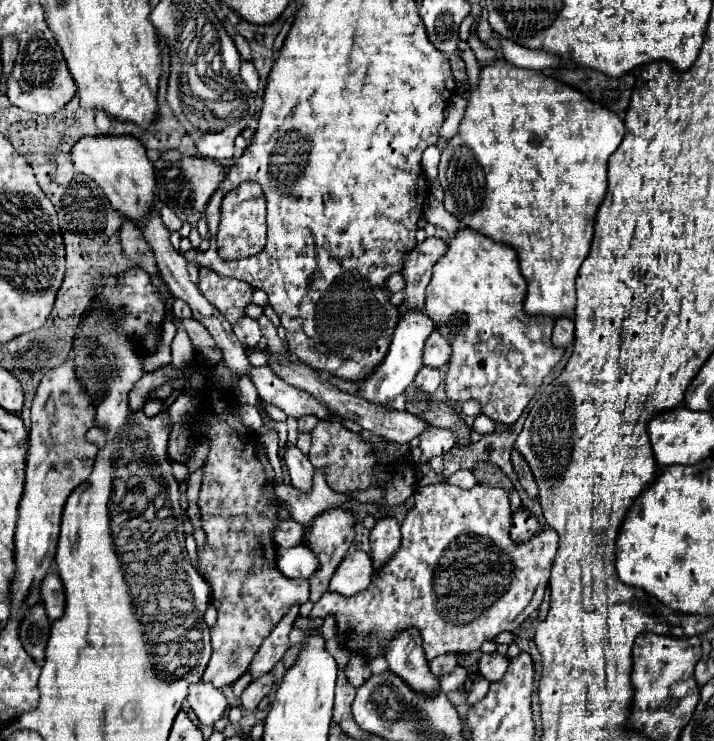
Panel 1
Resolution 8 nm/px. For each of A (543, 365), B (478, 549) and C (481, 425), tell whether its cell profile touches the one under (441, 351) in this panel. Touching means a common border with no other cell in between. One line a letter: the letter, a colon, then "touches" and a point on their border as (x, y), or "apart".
A: touches (447, 343)
B: apart
C: apart

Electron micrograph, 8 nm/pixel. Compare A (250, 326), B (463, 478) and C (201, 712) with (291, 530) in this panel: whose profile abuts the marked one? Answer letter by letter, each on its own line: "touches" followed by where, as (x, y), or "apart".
A: apart
B: apart
C: apart

